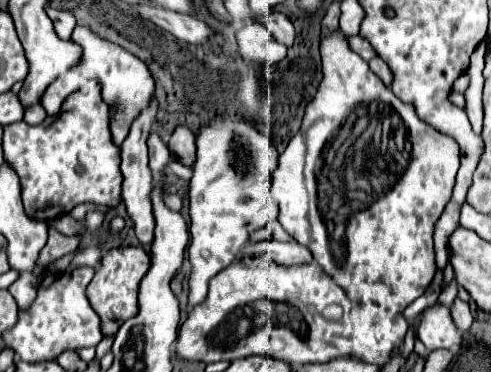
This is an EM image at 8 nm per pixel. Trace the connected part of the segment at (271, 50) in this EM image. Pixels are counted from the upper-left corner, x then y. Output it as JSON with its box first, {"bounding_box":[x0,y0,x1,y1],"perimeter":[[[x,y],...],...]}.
{"bounding_box":[236,23,288,65],"perimeter":[[[260,23],[244,25],[236,33],[236,43],[238,43],[238,55],[242,59],[254,61],[254,63],[266,63],[266,65],[276,65],[280,59],[286,57],[286,51],[288,51]]]}

